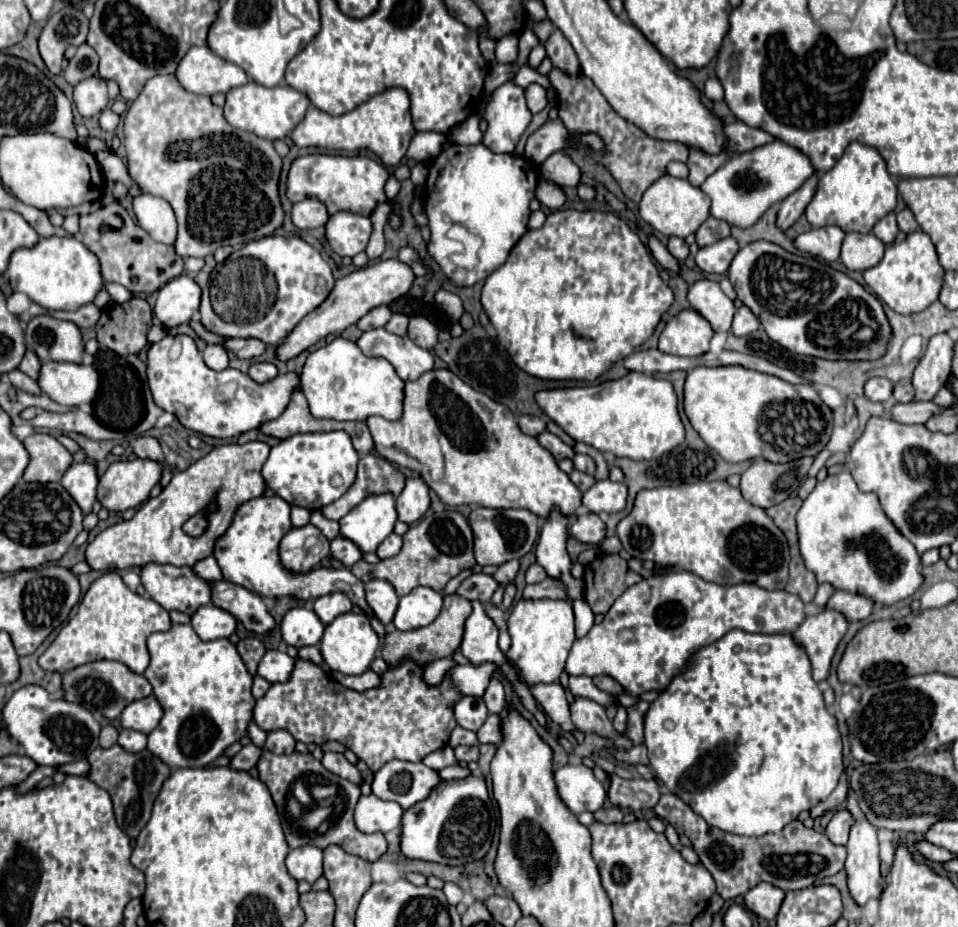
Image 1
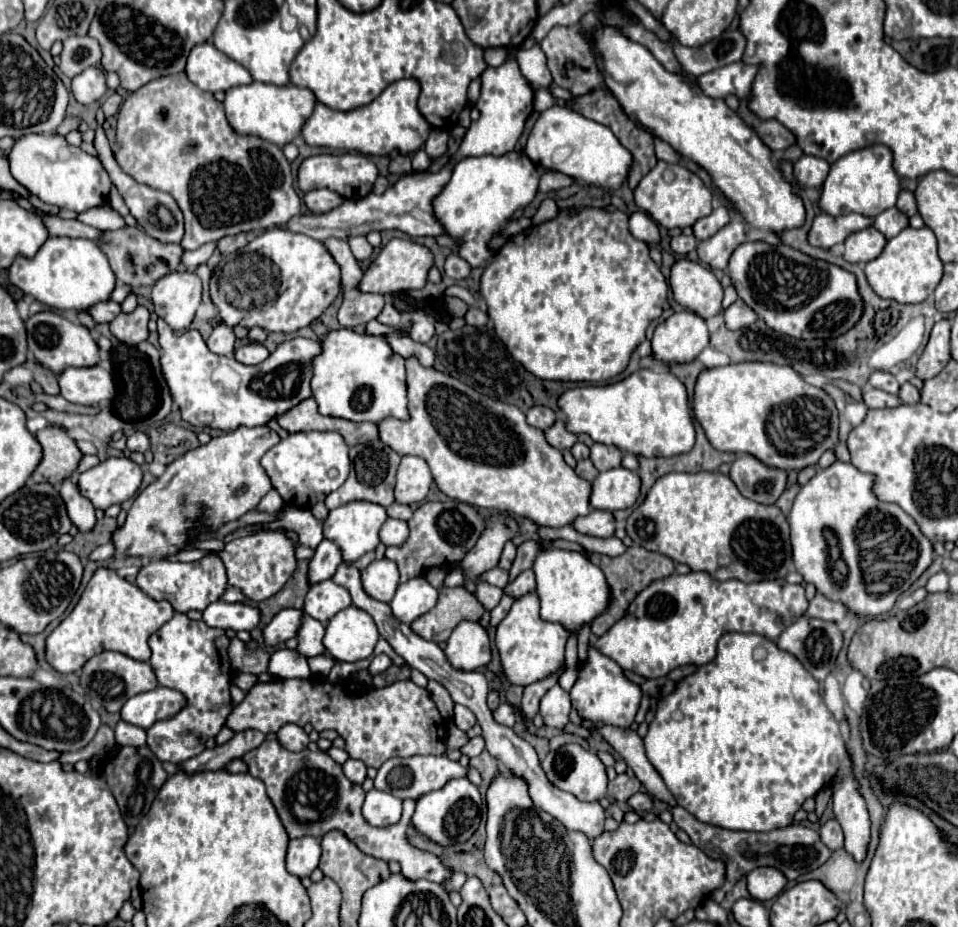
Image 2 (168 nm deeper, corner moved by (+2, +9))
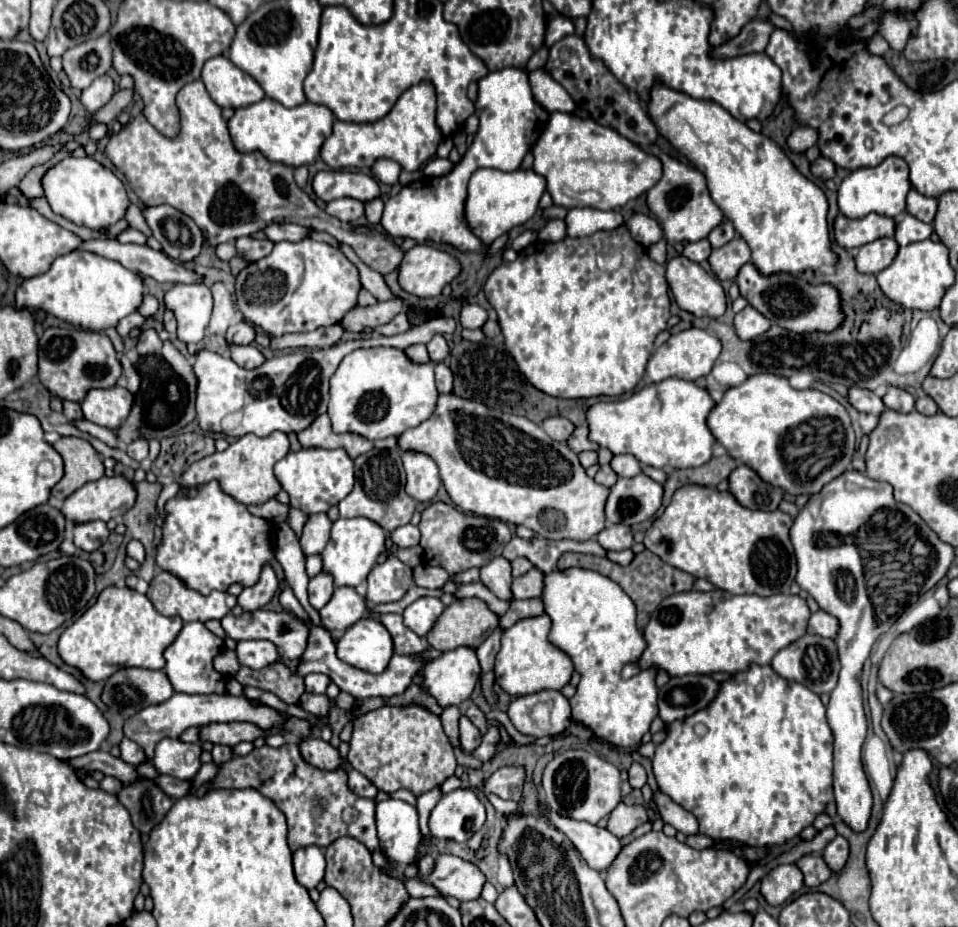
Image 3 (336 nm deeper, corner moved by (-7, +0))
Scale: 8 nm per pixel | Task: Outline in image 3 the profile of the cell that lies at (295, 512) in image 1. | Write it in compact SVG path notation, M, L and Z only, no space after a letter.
M321 554L307 556L307 576L309 576L309 578L313 578L313 576L317 576L321 570L323 570L323 560L321 560Z

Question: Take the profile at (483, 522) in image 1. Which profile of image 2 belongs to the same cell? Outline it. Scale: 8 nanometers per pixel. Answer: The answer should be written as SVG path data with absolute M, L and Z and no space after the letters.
M496 515L488 519L488 527L474 545L472 551L466 553L466 557L460 561L460 569L468 577L478 577L498 565L502 547L506 541L510 541L518 533L518 525L514 519L506 515Z

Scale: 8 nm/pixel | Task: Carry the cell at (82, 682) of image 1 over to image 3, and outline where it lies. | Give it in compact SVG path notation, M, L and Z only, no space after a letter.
M121 668L105 680L101 700L129 718L145 706L169 700L171 694L173 686L163 670Z

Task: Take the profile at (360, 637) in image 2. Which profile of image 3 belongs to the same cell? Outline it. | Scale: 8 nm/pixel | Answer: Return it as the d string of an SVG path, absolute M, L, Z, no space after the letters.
M361 618L337 640L337 656L365 672L383 672L393 656L391 634L379 620Z

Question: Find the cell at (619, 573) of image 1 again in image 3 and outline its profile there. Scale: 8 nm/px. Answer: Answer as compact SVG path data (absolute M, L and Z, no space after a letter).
M645 550L641 554L637 554L633 558L633 562L629 566L619 566L607 558L599 558L599 556L593 556L593 554L575 554L575 552L565 552L559 562L557 562L557 568L563 570L563 568L569 568L569 566L579 566L579 568L593 568L597 570L599 574L615 580L625 592L627 596L635 602L637 606L637 628L643 630L647 626L647 620L651 616L651 612L657 608L657 604L675 594L675 592L683 592L683 590L691 590L691 584L693 584L693 576L679 570L679 568L673 568L669 564L665 564L663 560L659 560L659 556L655 556L653 552Z

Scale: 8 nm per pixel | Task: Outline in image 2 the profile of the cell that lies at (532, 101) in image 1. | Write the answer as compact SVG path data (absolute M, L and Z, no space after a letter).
M538 89L536 93L534 93L534 107L536 107L536 111L546 111L548 107L552 107L554 105L554 97L546 91L546 89Z

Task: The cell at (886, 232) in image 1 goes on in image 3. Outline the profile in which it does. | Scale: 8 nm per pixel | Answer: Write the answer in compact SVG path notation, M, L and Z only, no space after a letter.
M901 214L895 222L895 240L899 246L907 246L911 242L919 242L929 238L933 232L931 224L915 220L911 214Z

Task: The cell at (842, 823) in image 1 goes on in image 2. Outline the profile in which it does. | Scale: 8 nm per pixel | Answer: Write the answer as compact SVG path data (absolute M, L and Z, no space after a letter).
M830 819L830 821L826 821L826 823L820 827L820 839L822 839L822 843L824 843L830 851L836 851L836 849L842 849L842 847L844 847L842 827L838 825L836 819Z

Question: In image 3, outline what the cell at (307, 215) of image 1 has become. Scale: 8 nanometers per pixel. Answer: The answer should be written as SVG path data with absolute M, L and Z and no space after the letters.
M355 198L331 200L325 206L325 212L339 218L341 222L353 222L353 220L359 220L363 216L363 202L359 202Z

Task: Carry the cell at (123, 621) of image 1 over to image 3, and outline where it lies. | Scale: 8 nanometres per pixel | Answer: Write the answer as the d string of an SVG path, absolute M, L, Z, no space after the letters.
M109 586L77 622L65 628L59 638L59 656L93 682L101 682L111 672L127 666L161 670L165 666L163 650L175 640L181 626L183 620L179 616L159 614L149 598L137 590Z

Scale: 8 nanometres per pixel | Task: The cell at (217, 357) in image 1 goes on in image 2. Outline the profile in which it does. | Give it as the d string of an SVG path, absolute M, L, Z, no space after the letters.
M218 323L210 335L210 339L206 341L208 343L208 349L216 355L232 355L234 353L234 343L236 343L236 335L232 331L230 325L226 323Z

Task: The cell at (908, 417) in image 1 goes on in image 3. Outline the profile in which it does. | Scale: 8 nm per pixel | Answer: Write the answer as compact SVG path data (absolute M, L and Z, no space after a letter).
M849 388L849 402L851 402L859 412L873 414L873 416L881 416L883 410L885 410L883 400L881 400L875 392L865 390L865 388Z

